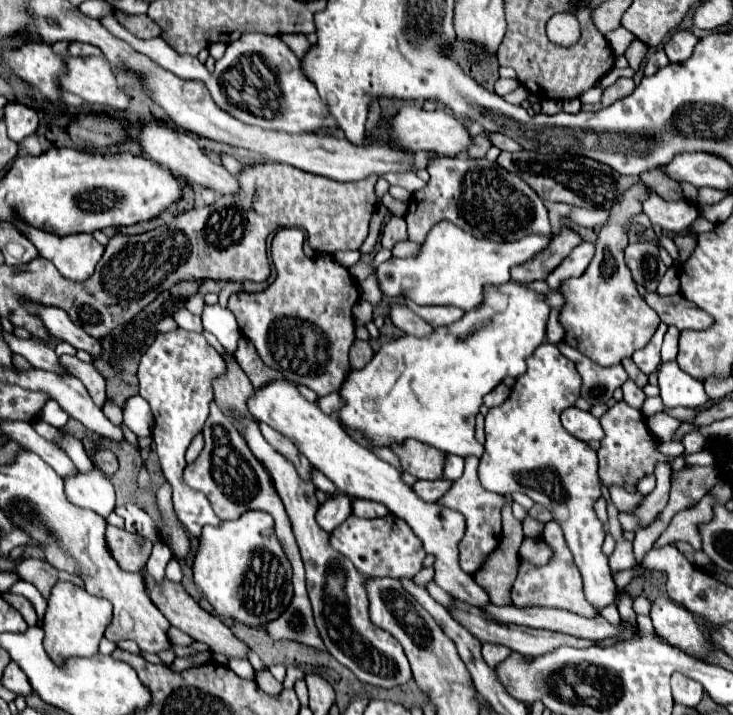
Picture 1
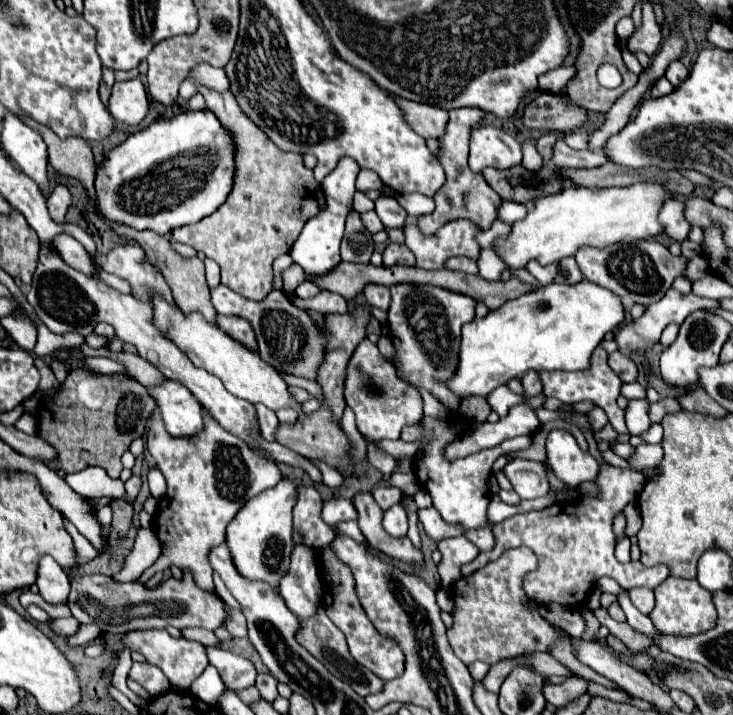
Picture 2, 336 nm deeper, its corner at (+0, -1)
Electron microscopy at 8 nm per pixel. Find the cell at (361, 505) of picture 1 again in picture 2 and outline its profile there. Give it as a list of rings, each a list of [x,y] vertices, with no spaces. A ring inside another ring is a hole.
[[[330,498],[322,504],[322,512],[320,512],[322,520],[330,526],[336,526],[344,520],[356,520],[356,508],[350,500],[342,500],[342,498]]]

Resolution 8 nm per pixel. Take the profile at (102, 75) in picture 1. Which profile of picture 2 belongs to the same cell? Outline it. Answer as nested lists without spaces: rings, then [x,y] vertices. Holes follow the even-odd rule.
[[[134,78],[128,82],[116,82],[112,88],[108,110],[122,124],[140,124],[150,110],[150,100],[142,80]]]

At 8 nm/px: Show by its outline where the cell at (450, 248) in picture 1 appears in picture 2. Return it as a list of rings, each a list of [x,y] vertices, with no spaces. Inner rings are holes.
[[[638,182],[626,188],[564,188],[558,194],[536,198],[524,220],[512,226],[510,236],[496,248],[496,254],[508,268],[524,268],[528,260],[552,264],[564,256],[572,256],[580,244],[604,248],[624,238],[642,240],[656,238],[664,232],[658,222],[658,212],[666,200],[674,198],[662,184]]]

